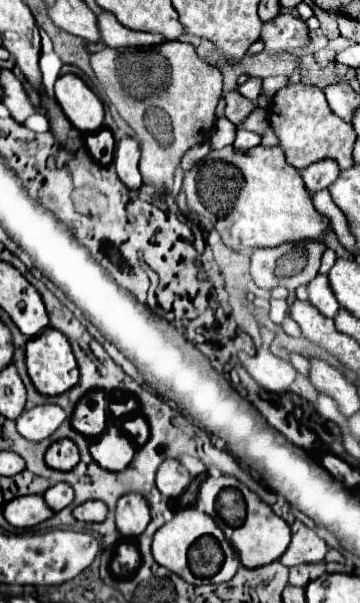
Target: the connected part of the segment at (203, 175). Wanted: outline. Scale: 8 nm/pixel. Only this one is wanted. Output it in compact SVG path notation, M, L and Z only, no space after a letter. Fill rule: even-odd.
M226 146L220 152L210 152L204 162L190 172L184 172L182 188L188 206L208 218L224 244L232 250L274 248L306 240L322 242L324 232L330 228L328 218L312 206L312 198L306 192L300 172L288 164L280 146L256 146L242 154L232 146Z

